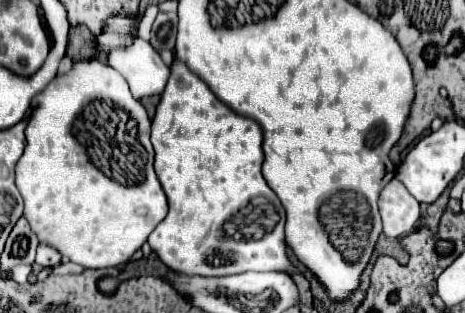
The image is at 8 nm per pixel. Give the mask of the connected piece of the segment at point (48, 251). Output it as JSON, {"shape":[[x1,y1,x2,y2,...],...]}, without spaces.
{"shape":[[38,245,38,253,36,253,36,263,42,267,54,267,62,261,62,255,58,249,54,249,52,245]]}

